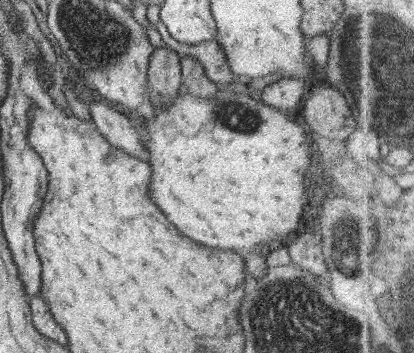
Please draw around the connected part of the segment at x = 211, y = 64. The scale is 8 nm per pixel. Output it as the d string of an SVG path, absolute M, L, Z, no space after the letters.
M162 20L156 25L162 40L182 59L186 56L196 57L198 62L204 67L206 75L219 83L230 83L234 77L230 73L230 67L226 63L226 57L222 53L222 47L218 47L217 38L200 45L188 45L180 43L172 38L170 32Z

